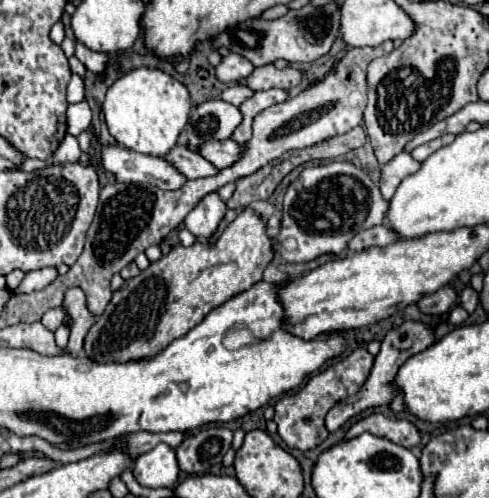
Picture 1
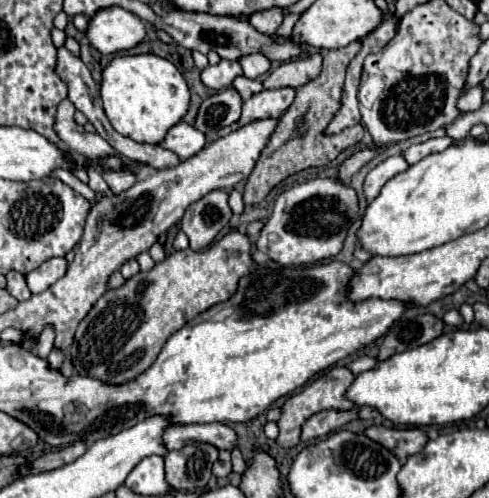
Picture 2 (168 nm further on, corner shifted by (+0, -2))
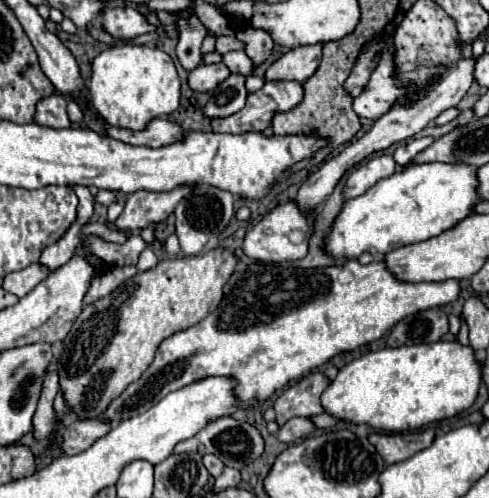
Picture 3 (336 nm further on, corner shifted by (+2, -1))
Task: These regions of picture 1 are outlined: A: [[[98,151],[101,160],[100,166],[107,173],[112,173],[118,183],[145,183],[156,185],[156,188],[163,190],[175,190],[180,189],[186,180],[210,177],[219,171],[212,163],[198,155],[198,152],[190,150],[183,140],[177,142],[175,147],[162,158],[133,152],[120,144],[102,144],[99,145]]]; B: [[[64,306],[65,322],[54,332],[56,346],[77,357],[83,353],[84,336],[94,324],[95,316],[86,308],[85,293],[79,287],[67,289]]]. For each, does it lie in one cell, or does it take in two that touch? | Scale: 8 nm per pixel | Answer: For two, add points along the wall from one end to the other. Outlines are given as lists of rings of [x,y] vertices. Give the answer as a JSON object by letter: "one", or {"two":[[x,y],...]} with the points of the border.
{"A":{"two":[[161,158],[169,162],[187,179]]},"B":{"two":[[66,317],[69,320],[70,327],[65,349]]}}

